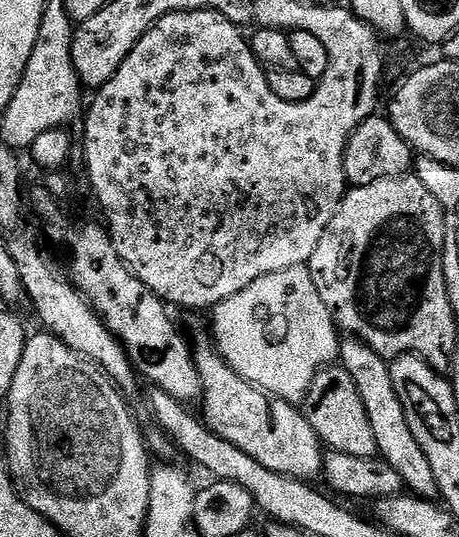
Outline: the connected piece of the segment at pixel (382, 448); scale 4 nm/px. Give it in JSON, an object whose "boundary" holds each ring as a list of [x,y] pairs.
{"boundary":[[[347,338],[340,343],[338,359],[341,367],[353,378],[357,390],[361,390],[361,402],[365,402],[365,414],[369,414],[369,422],[373,425],[373,438],[377,438],[377,453],[397,474],[401,474],[408,493],[425,500],[435,500],[439,496],[439,486],[429,468],[429,458],[425,458],[425,450],[417,446],[417,438],[409,430],[409,418],[405,418],[405,406],[401,406],[401,398],[397,398],[397,390],[393,390],[391,366],[382,356],[377,355],[365,342]]]}

